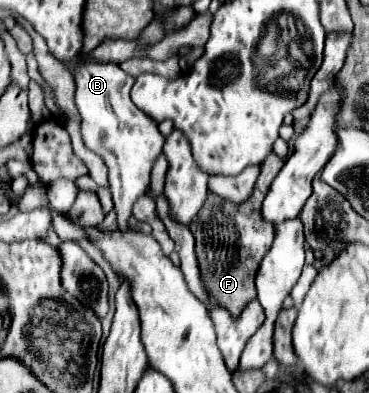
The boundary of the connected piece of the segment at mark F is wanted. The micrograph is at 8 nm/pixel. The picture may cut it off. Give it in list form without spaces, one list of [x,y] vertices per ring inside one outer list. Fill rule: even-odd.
[[[274,153],[266,157],[260,165],[260,175],[256,179],[254,191],[244,203],[232,203],[214,193],[208,193],[206,205],[202,205],[198,217],[194,217],[194,221],[188,225],[196,241],[196,259],[204,289],[212,305],[224,307],[226,311],[230,311],[232,317],[238,317],[242,309],[254,299],[256,271],[274,239],[274,227],[270,223],[264,223],[262,219],[262,201],[282,165],[284,159],[276,157]]]

